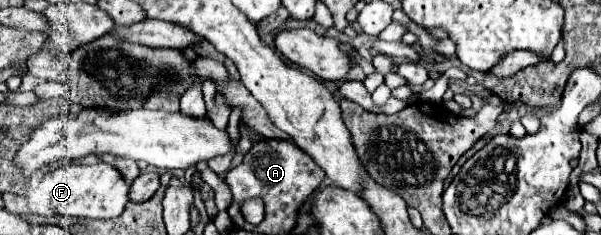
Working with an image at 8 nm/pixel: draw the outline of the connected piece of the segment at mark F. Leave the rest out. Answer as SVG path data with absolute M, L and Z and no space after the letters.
M69 162L61 168L50 172L50 165L43 168L43 180L27 194L29 200L29 212L41 214L41 216L81 216L81 218L117 218L125 210L125 204L129 202L129 190L131 184L115 170L113 166L107 166L105 162L97 164L75 164Z

